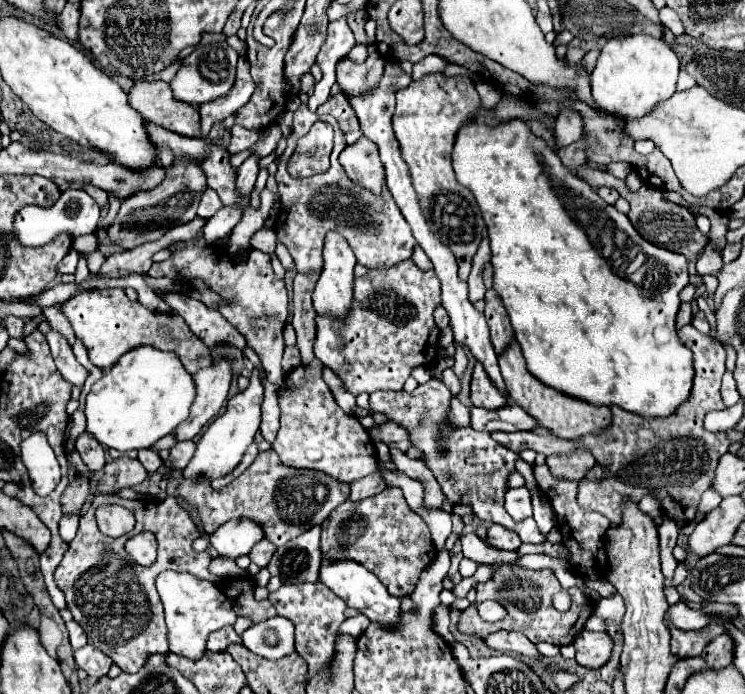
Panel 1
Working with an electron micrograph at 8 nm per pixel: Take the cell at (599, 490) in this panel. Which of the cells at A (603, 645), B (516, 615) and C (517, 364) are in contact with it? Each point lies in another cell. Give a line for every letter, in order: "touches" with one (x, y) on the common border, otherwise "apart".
A: apart
B: apart
C: touches (588, 433)

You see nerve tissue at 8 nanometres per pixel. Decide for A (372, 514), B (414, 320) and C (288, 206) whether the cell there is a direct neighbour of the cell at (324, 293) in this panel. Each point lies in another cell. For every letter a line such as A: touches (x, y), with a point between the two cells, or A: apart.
A: apart
B: touches (348, 309)
C: touches (346, 242)

